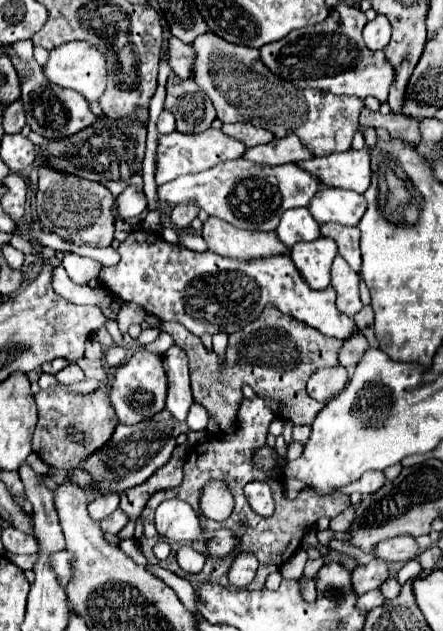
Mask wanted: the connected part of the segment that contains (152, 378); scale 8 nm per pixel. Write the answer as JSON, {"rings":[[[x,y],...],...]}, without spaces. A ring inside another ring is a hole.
{"rings":[[[145,348],[137,350],[125,364],[117,366],[109,392],[119,424],[127,424],[127,426],[139,424],[141,420],[149,420],[151,416],[161,412],[165,408],[165,390],[167,390],[167,378],[161,366],[161,358],[157,354],[147,352]]]}

